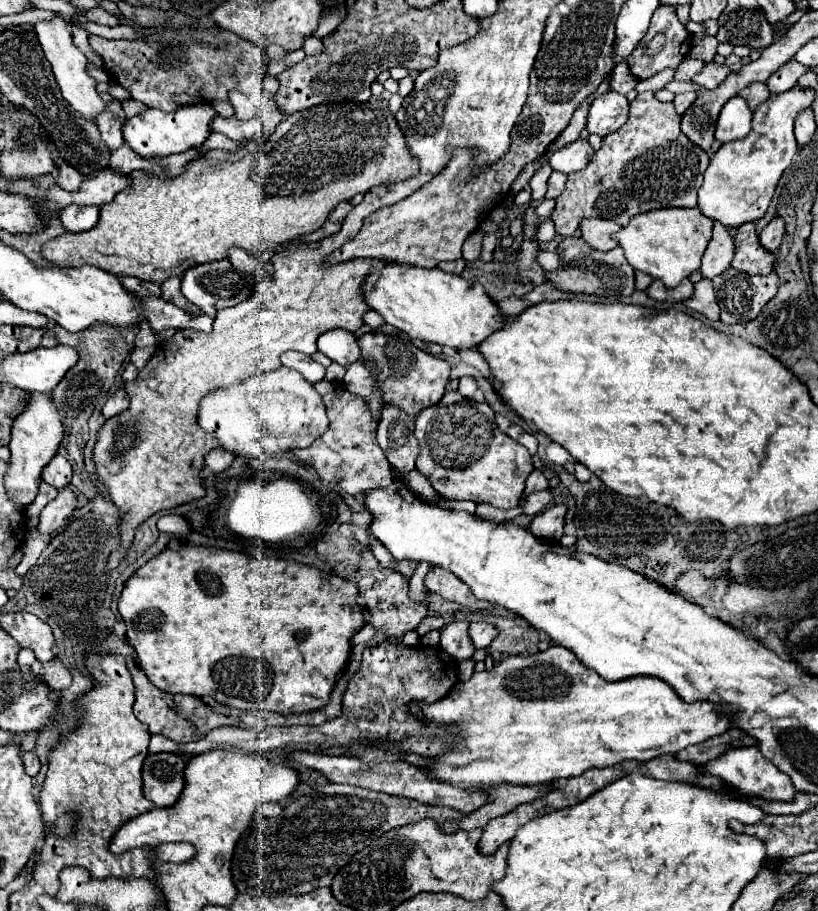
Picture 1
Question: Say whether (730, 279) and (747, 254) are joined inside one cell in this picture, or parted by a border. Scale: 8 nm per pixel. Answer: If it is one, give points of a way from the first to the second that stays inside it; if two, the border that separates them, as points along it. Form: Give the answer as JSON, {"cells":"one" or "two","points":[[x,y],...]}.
{"cells":"two","points":[[730,267],[736,268],[737,270],[741,270],[741,272],[752,273],[752,275],[767,275],[775,271]]}

